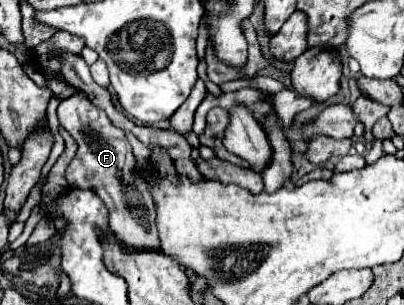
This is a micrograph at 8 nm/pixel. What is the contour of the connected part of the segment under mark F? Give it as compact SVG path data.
M83 92L61 100L57 106L59 124L75 138L79 150L67 168L67 184L73 188L93 190L109 210L109 228L121 236L125 248L157 248L157 228L153 216L153 200L149 190L133 176L135 158L121 128L115 128L101 108L89 104Z

